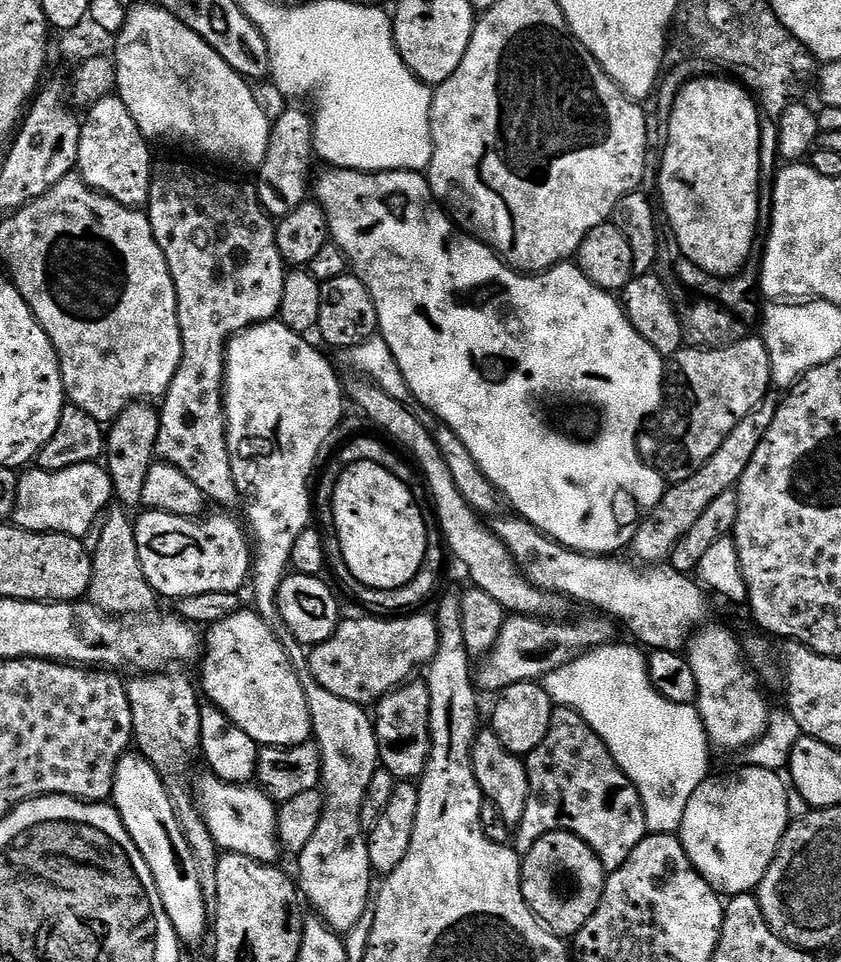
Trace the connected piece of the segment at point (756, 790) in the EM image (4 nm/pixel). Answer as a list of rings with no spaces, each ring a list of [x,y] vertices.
[[[740,766],[737,772],[728,772],[725,776],[709,775],[702,786],[690,794],[690,802],[686,802],[686,814],[682,814],[682,826],[678,835],[693,868],[702,874],[702,878],[706,878],[715,892],[731,898],[752,894],[759,889],[766,870],[780,848],[784,833],[788,831],[788,792],[790,796],[789,785],[780,772]]]

